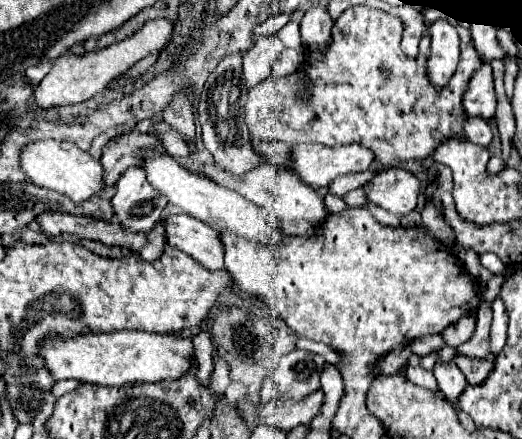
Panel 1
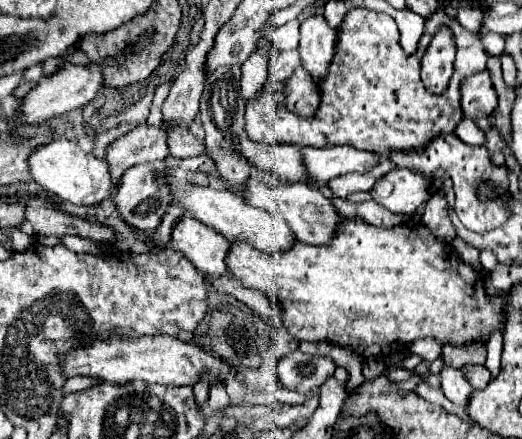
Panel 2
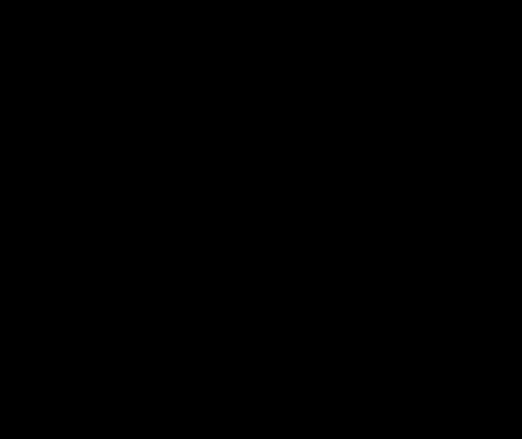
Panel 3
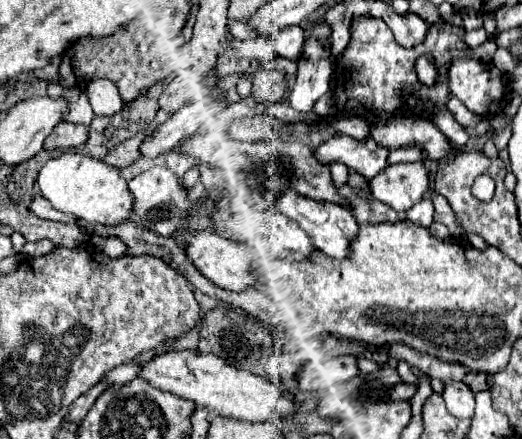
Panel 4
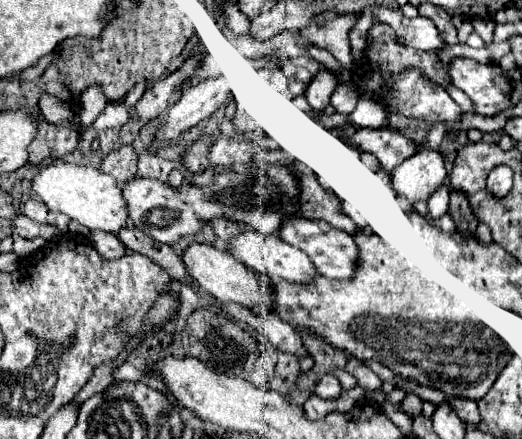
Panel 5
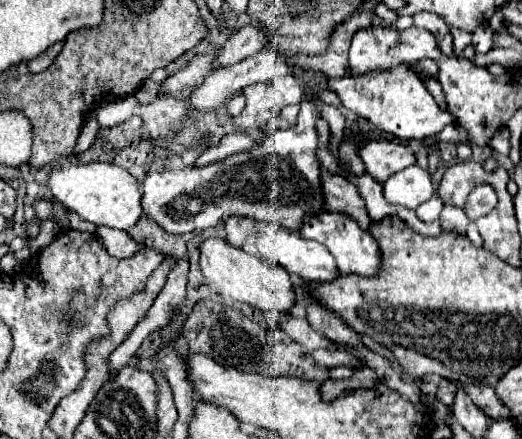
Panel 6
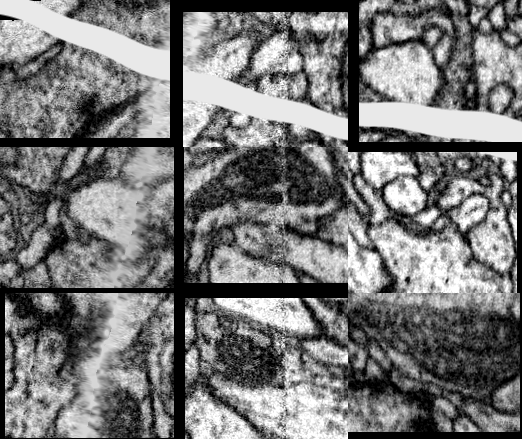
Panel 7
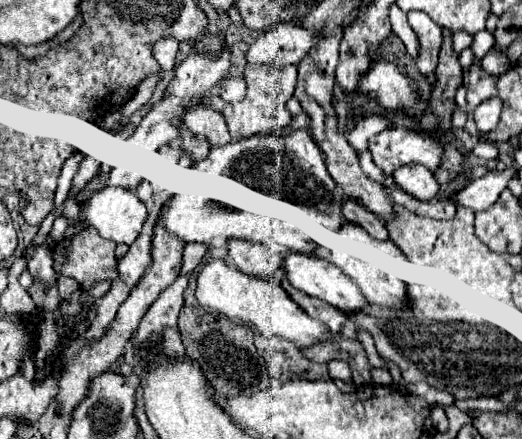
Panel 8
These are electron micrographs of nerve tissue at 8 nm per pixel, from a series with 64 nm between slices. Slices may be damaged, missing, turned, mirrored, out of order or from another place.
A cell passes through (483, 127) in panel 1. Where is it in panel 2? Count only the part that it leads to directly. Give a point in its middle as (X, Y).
(469, 132)

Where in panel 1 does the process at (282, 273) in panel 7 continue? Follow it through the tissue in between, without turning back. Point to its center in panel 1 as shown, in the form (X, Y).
(183, 231)

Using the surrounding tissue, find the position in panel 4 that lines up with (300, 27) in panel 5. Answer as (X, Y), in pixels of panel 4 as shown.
(287, 32)

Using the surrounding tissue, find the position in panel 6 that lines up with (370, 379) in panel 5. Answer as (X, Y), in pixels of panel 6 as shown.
(384, 365)

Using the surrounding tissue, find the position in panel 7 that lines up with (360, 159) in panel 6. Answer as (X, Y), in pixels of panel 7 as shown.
(354, 167)

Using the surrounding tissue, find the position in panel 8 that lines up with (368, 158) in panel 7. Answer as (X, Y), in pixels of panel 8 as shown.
(377, 143)

